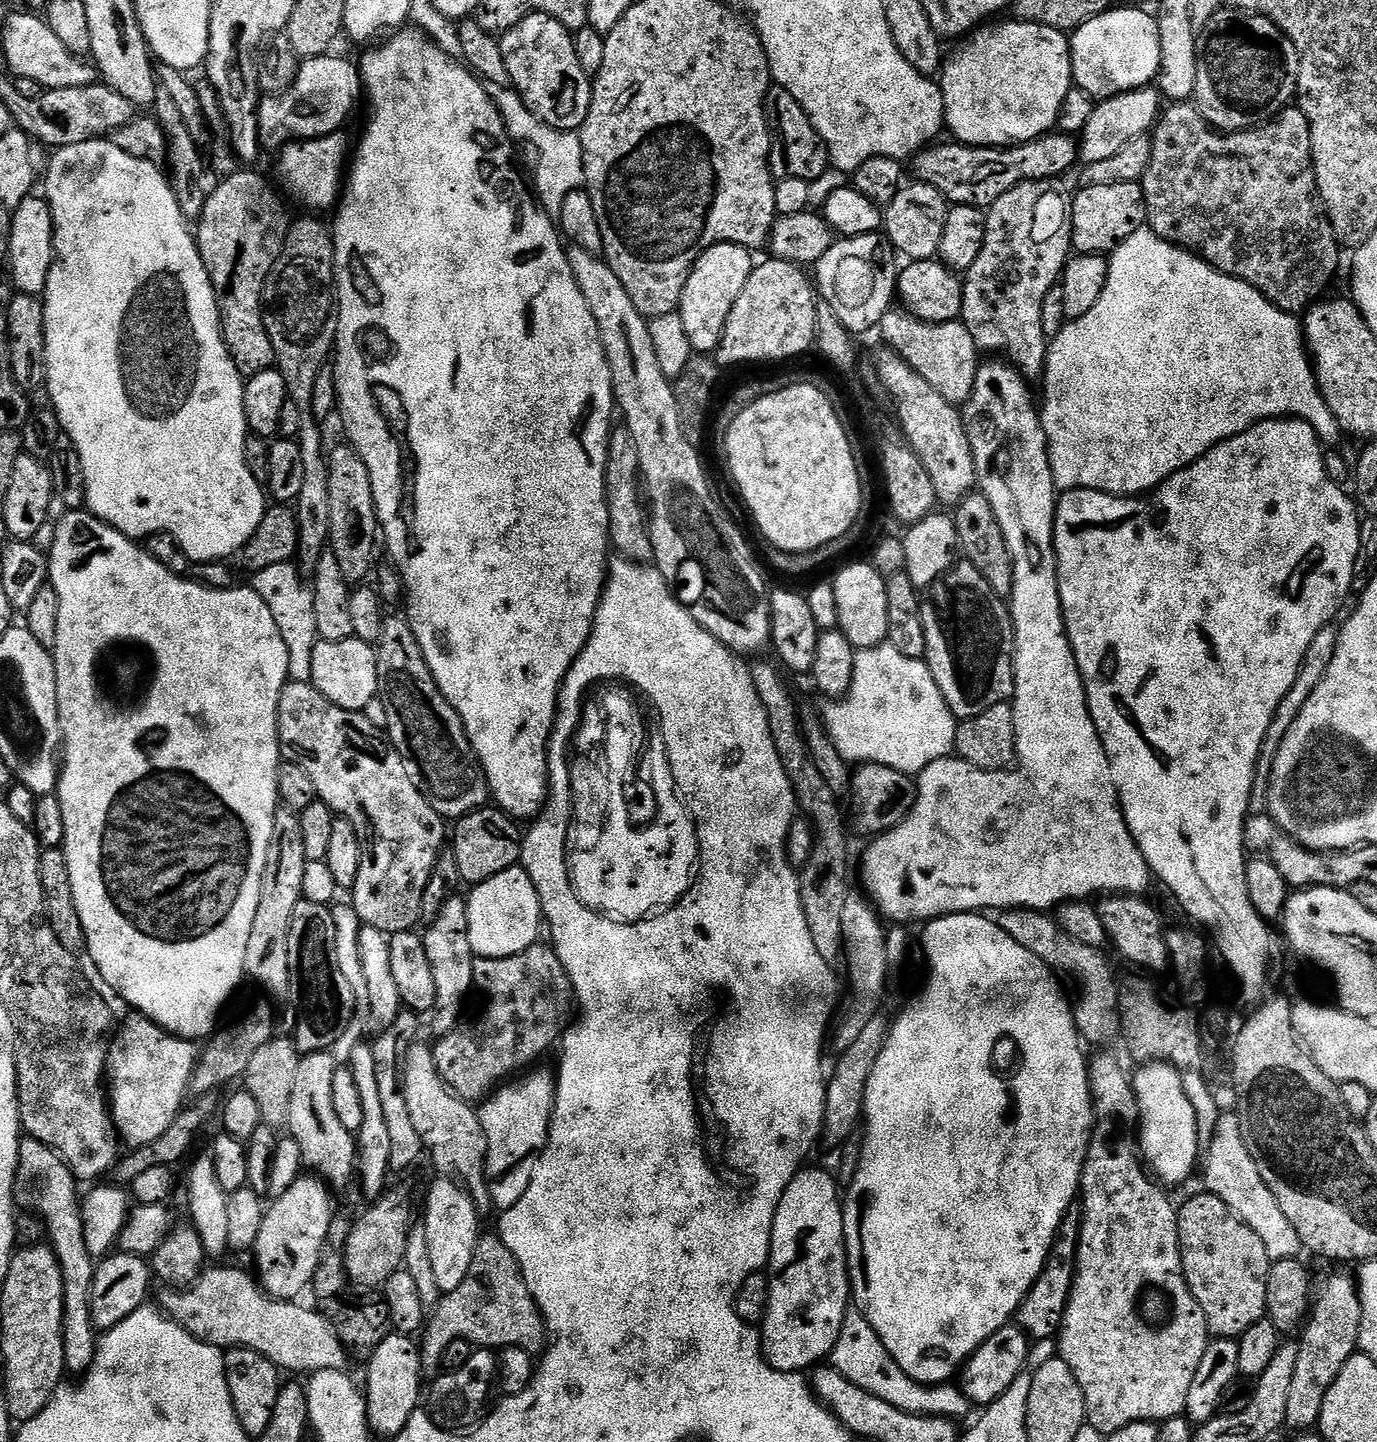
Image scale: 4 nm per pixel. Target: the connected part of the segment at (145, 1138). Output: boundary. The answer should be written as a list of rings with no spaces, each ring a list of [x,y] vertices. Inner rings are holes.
[[[132,1014],[132,1017],[111,1037],[106,1049],[106,1096],[110,1101],[112,1120],[117,1133],[125,1145],[133,1149],[145,1148],[154,1143],[174,1122],[174,1118],[185,1107],[184,1096],[189,1095],[188,1083],[192,1071],[196,1068],[198,1048],[191,1040],[182,1040],[173,1036],[149,1020],[147,1016]]]

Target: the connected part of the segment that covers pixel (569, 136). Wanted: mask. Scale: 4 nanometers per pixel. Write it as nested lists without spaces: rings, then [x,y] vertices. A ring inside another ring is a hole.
[[[488,84],[488,93],[493,102],[498,106],[498,114],[502,122],[508,127],[508,135],[513,141],[527,142],[538,146],[540,161],[534,170],[534,195],[546,214],[553,218],[559,218],[562,214],[562,206],[566,198],[570,198],[572,192],[581,191],[585,187],[584,182],[584,151],[580,141],[579,131],[563,132],[554,126],[546,126],[530,111],[522,102],[522,98],[515,88],[503,84]]]

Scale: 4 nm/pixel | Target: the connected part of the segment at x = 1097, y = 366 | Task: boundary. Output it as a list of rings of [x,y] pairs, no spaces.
[[[1145,226],[1134,234],[1130,234],[1130,238],[1126,238],[1126,242],[1122,242],[1110,254],[1108,260],[1108,277],[1106,278],[1106,286],[1102,290],[1102,294],[1098,298],[1098,302],[1094,302],[1094,310],[1090,310],[1090,314],[1086,314],[1077,320],[1069,320],[1058,335],[1051,337],[1048,345],[1048,356],[1044,359],[1044,374],[1042,377],[1044,383],[1044,404],[1039,409],[1040,420],[1044,423],[1044,433],[1048,439],[1048,457],[1052,463],[1052,473],[1056,479],[1057,489],[1071,490],[1073,488],[1089,488],[1095,492],[1108,492],[1112,496],[1127,496],[1129,498],[1139,497],[1141,494],[1151,493],[1152,489],[1157,488],[1159,484],[1163,484],[1174,473],[1183,468],[1191,466],[1198,458],[1202,458],[1214,446],[1221,444],[1223,440],[1234,438],[1238,434],[1242,434],[1250,426],[1254,426],[1263,420],[1275,420],[1277,418],[1291,418],[1293,420],[1305,420],[1310,427],[1315,430],[1316,435],[1321,441],[1341,439],[1342,433],[1338,422],[1334,418],[1334,414],[1330,414],[1330,406],[1326,406],[1326,402],[1322,398],[1320,388],[1316,384],[1316,373],[1312,367],[1312,361],[1308,354],[1308,349],[1304,343],[1304,329],[1301,321],[1297,319],[1291,312],[1284,312],[1278,306],[1274,306],[1263,296],[1258,290],[1254,290],[1254,286],[1250,286],[1245,280],[1239,280],[1233,276],[1227,276],[1219,272],[1214,266],[1210,266],[1201,256],[1197,256],[1195,252],[1188,252],[1184,248],[1179,248],[1177,244],[1166,242],[1158,234],[1154,234],[1152,229]]]

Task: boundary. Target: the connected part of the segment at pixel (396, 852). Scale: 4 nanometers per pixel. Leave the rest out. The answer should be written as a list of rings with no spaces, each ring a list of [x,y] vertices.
[[[291,682],[285,684],[278,702],[278,734],[280,735],[281,757],[289,764],[302,766],[302,770],[306,770],[306,774],[310,774],[310,782],[314,782],[319,800],[326,806],[330,806],[330,810],[337,817],[348,820],[350,826],[354,826],[354,830],[358,834],[364,857],[362,858],[362,866],[358,866],[358,882],[354,882],[354,886],[350,889],[350,896],[352,896],[350,903],[352,908],[357,911],[361,925],[377,928],[389,934],[413,931],[417,927],[416,923],[420,920],[420,911],[424,908],[424,891],[427,890],[428,883],[433,883],[436,863],[439,862],[440,854],[446,848],[446,832],[444,836],[446,821],[443,816],[432,809],[432,800],[424,792],[420,793],[419,786],[412,781],[412,776],[408,773],[408,768],[404,765],[399,750],[392,748],[393,741],[381,729],[376,728],[373,722],[364,716],[363,712],[348,712],[345,708],[334,706],[334,702],[327,700],[310,682],[307,684],[293,684]]]

